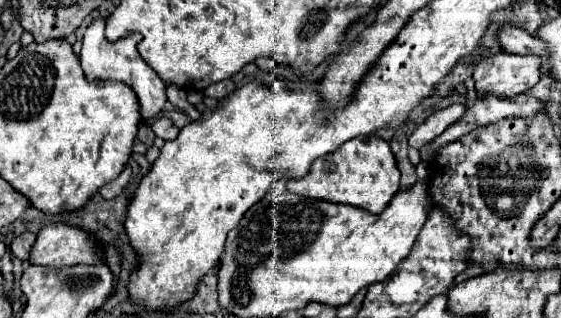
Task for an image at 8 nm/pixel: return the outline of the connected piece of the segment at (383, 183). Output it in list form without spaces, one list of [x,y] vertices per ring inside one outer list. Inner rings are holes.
[[[367,135],[347,141],[339,151],[319,157],[305,177],[287,181],[287,191],[311,199],[349,203],[377,215],[399,191],[399,169],[389,143],[377,135]]]

